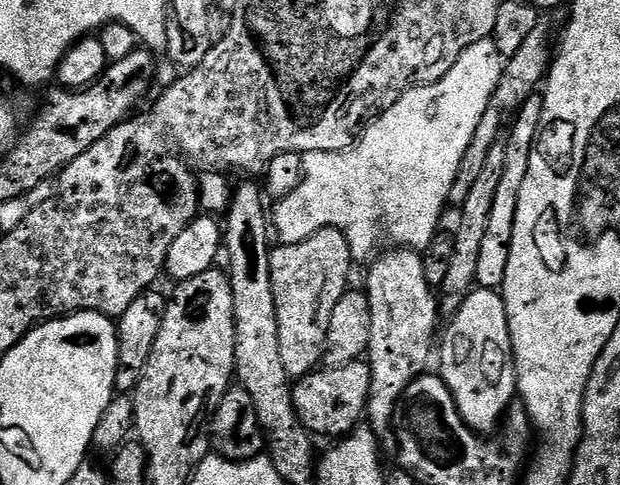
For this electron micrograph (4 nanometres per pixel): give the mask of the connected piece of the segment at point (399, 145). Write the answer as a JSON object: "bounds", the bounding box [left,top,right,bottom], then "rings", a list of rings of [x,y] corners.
{"bounds":[274,38,505,252],"rings":[[[483,38],[469,47],[459,57],[457,64],[453,64],[453,68],[449,68],[449,72],[441,76],[439,82],[417,86],[402,94],[397,104],[390,106],[364,129],[350,150],[302,155],[303,177],[284,198],[274,203],[274,237],[284,246],[292,246],[330,226],[346,231],[347,210],[353,217],[359,218],[363,226],[370,224],[374,214],[384,210],[387,213],[387,234],[393,241],[400,242],[403,245],[400,247],[410,248],[415,252],[426,251],[440,229],[439,217],[442,216],[443,206],[447,202],[448,187],[439,186],[443,169],[448,166],[448,171],[453,172],[461,164],[461,156],[465,148],[469,148],[473,132],[477,124],[481,124],[481,116],[487,110],[493,92],[501,80],[504,65],[505,59],[497,52],[494,41]]]}

